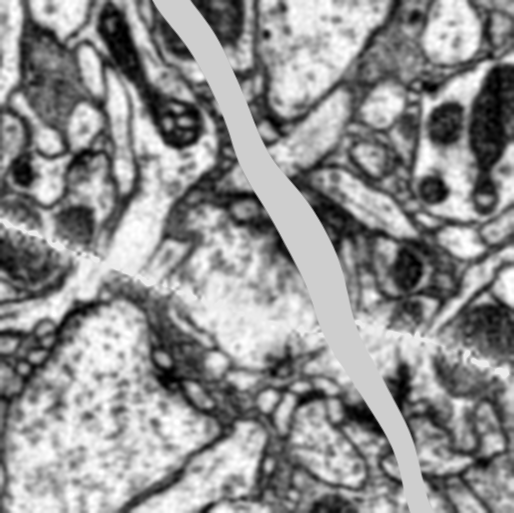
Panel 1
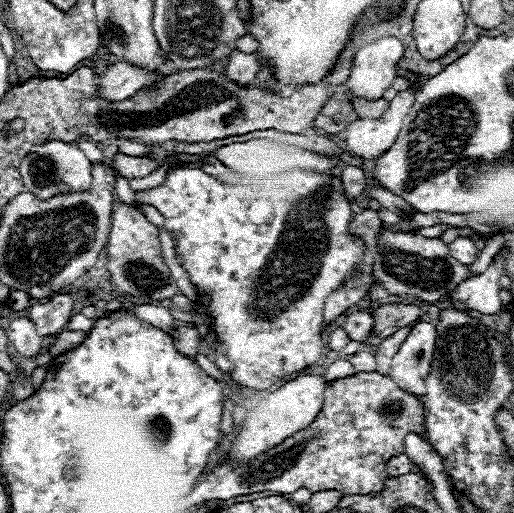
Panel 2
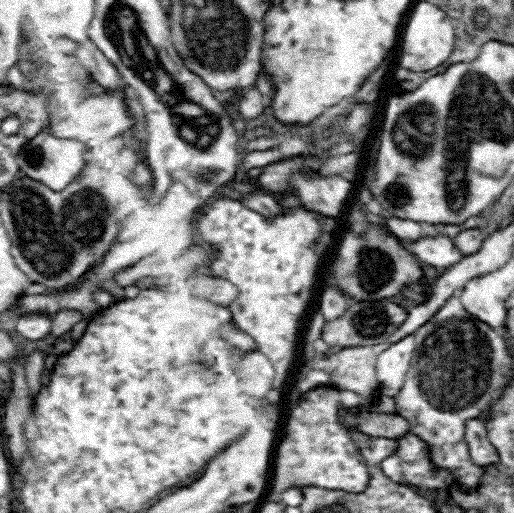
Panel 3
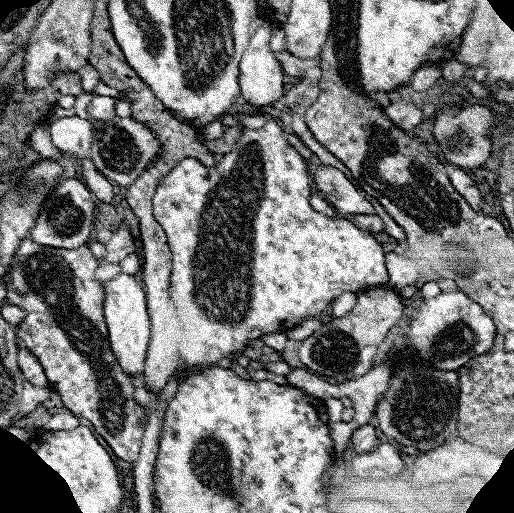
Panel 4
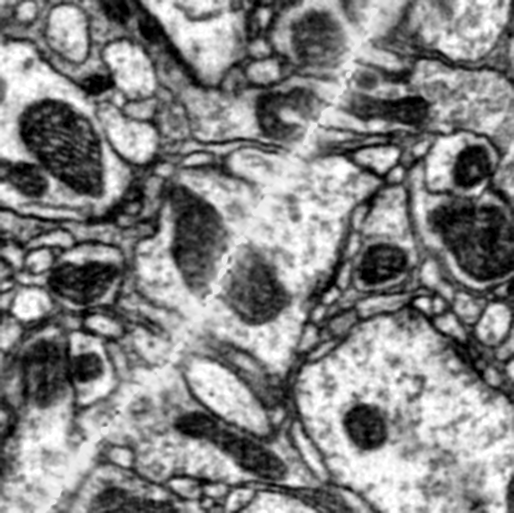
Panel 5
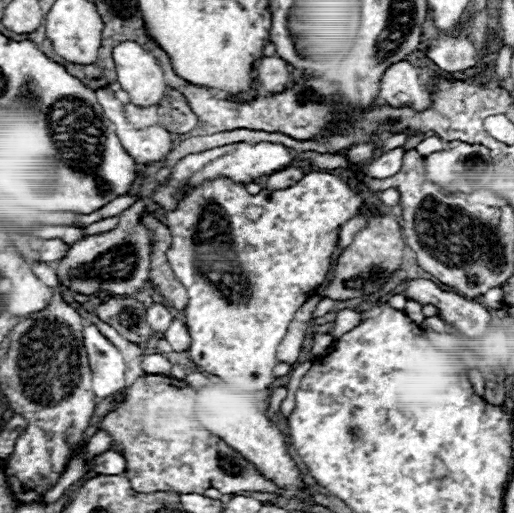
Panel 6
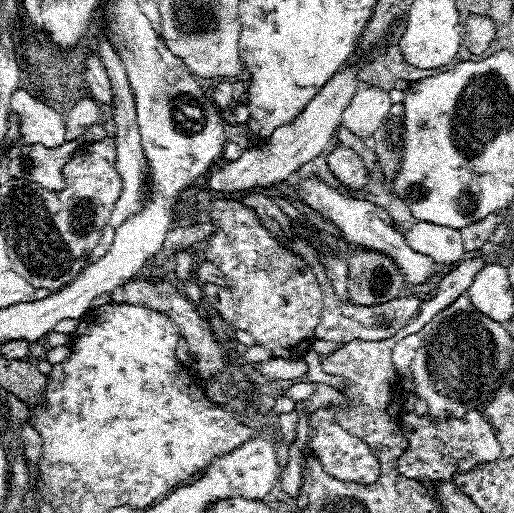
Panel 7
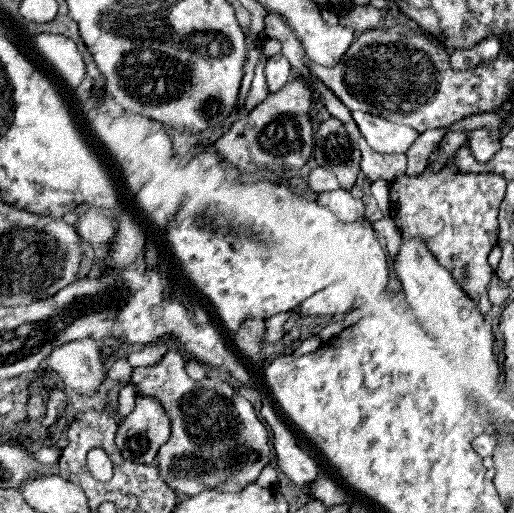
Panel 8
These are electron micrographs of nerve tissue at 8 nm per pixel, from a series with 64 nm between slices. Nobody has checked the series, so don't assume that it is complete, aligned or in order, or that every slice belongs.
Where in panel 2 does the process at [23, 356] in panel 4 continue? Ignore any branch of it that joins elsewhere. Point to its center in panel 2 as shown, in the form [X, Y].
[324, 501]

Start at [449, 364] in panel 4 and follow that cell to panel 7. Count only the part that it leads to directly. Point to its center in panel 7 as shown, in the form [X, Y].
[44, 167]

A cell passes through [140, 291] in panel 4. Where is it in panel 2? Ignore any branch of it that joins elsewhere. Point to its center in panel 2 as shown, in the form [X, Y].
[290, 409]

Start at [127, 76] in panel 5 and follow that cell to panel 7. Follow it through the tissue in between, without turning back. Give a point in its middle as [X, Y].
[363, 114]

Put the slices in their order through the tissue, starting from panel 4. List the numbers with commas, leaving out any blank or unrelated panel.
4, 5, 2, 6, 8, 3, 1, 7

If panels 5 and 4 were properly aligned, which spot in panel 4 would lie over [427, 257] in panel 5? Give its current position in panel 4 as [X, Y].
[370, 376]

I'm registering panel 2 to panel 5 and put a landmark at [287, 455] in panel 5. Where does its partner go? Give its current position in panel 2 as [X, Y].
[232, 464]

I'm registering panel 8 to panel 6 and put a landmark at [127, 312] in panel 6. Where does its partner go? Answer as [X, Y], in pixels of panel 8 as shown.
[330, 147]

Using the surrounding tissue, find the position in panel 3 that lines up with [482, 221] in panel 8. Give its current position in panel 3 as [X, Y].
[323, 477]

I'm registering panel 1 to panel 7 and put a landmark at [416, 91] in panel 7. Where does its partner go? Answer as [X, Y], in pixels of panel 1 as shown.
[433, 90]

